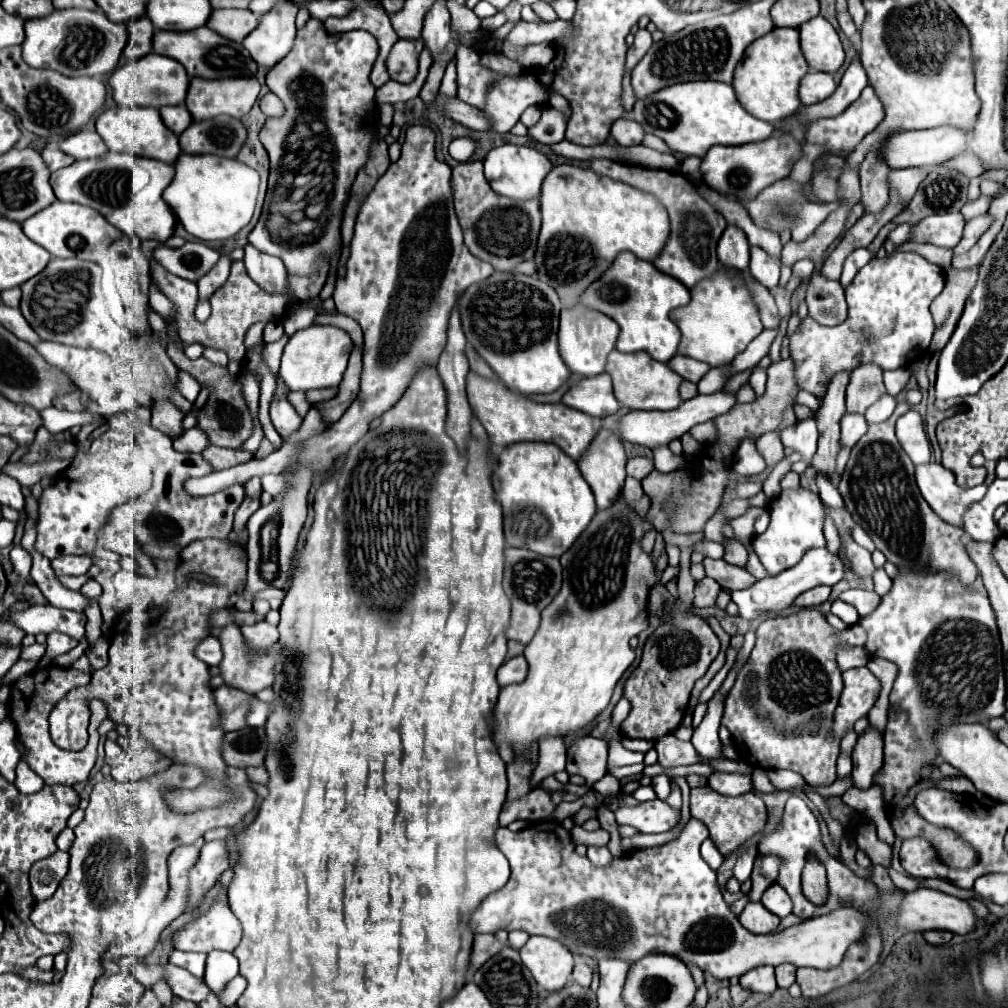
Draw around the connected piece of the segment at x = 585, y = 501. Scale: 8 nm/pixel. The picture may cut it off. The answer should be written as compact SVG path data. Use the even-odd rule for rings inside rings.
M516 443L512 447L504 447L496 457L496 469L492 473L492 487L494 487L496 501L502 507L506 545L510 547L526 545L530 551L536 551L538 555L560 557L578 539L580 531L588 527L592 515L596 513L592 489L580 475L576 461L568 459L568 455L564 455L564 451L560 451L560 447L556 447L554 443ZM530 509L536 509L536 513L532 515L542 515L546 519L546 529L528 523Z

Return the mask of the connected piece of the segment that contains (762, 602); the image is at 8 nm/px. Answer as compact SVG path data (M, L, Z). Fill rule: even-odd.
M810 549L802 557L802 561L798 565L794 565L792 569L786 569L774 577L760 579L748 589L732 591L732 601L738 605L740 615L744 619L754 619L760 613L782 611L786 607L790 607L800 593L804 593L812 587L818 587L818 585L836 585L842 577L844 577L844 561L840 559L840 555L834 555L828 549Z

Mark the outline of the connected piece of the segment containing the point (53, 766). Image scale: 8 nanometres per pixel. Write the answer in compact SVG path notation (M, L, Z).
M48 665L44 669L36 669L36 675L28 673L10 685L10 699L8 699L10 719L14 721L16 737L18 737L20 745L24 747L24 751L20 753L20 759L24 759L28 763L28 767L44 779L46 785L74 787L76 783L82 783L88 779L88 775L96 763L96 747L98 747L96 729L104 721L104 707L100 707L100 701L94 701L94 717L90 719L90 725L88 725L90 739L82 751L60 751L48 735L48 715L50 715L54 703L60 697L64 697L70 689L86 685L88 679L90 679L90 675L84 671L78 671L72 667Z

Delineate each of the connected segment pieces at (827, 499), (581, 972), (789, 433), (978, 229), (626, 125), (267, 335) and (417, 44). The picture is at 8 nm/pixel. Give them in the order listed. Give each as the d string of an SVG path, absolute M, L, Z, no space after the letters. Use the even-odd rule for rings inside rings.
M818 475L816 481L818 481L818 489L820 489L822 503L828 505L828 507L832 507L832 509L844 509L844 501L842 501L838 489L824 475Z
M578 961L576 967L574 967L572 977L574 977L574 981L580 983L582 987L590 987L590 983L592 983L592 969L590 969L584 961Z
M814 411L814 415L810 419L798 421L786 429L780 431L780 439L784 447L792 447L794 451L802 453L804 461L810 463L812 455L816 453L816 443L818 443L818 427L816 427L816 415L818 411Z
M980 215L980 217L972 219L970 223L966 223L966 227L964 227L964 237L962 237L962 241L954 247L954 255L966 253L966 251L978 241L978 237L990 227L990 223L992 223L992 219L990 219L988 215Z
M624 117L624 119L618 119L612 123L610 137L622 147L632 147L632 145L640 145L640 141L644 137L644 129L634 119Z
M269 322L266 324L263 331L264 343L273 343L279 340L284 334L282 323Z
M400 39L392 47L392 51L386 59L390 79L398 81L398 83L410 83L418 73L418 55L422 49L424 49L422 41Z

